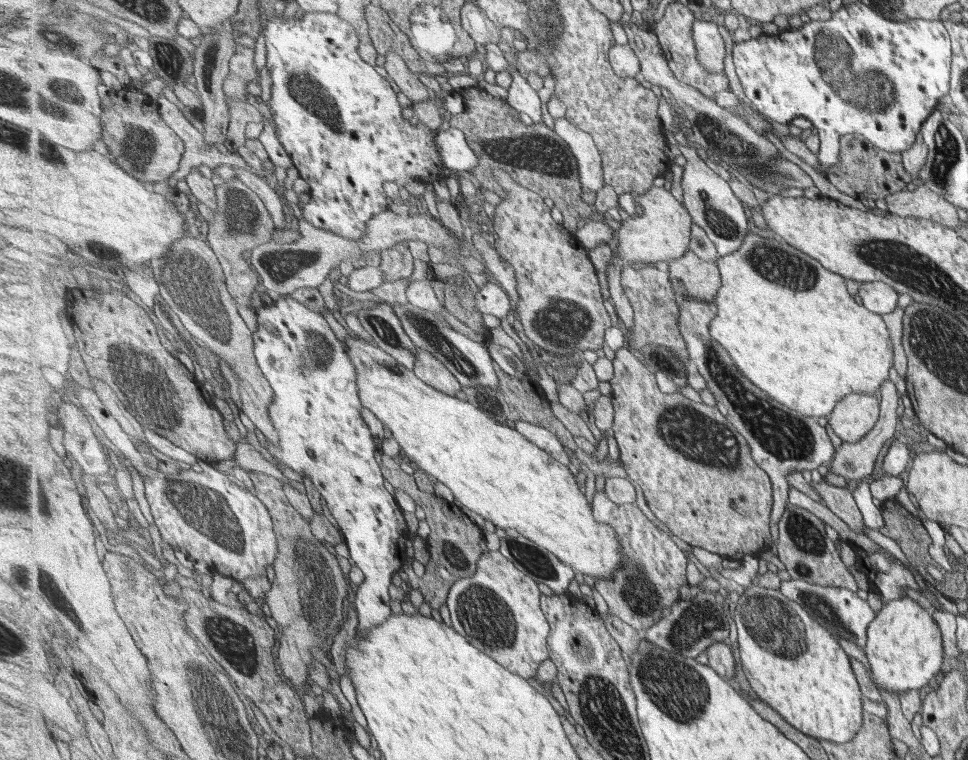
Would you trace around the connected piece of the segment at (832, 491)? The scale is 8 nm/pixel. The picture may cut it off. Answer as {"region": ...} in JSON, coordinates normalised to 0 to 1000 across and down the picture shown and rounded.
{"region":[[[839,634],[841,642],[849,651],[849,662],[853,662],[866,679],[869,679],[884,700],[893,703],[895,689],[892,676],[880,645],[862,639],[855,634]]]}

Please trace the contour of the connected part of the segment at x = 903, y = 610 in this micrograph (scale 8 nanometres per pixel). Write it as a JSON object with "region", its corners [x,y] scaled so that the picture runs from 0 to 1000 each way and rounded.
{"region":[[[938,784],[912,793],[911,803],[899,822],[898,849],[895,853],[905,905],[926,913],[936,908],[952,911],[975,871],[971,828],[961,805]]]}

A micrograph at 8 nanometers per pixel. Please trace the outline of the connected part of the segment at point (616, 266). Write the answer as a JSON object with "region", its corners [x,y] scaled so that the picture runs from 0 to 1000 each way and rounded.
{"region":[[[677,245],[659,257],[659,267],[662,272],[661,282],[651,284],[639,300],[639,321],[636,339],[630,350],[630,379],[632,397],[636,403],[639,418],[651,437],[656,429],[656,405],[650,388],[646,386],[645,354],[647,349],[665,350],[678,345],[693,345],[705,339],[713,330],[715,321],[715,297],[717,297],[716,282],[711,272],[698,259],[694,250]]]}

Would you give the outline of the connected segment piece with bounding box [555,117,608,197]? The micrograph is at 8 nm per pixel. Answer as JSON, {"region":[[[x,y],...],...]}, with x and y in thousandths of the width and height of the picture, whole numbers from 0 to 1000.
{"region":[[[586,154],[579,155],[574,158],[574,172],[577,179],[587,189],[589,195],[593,197],[597,213],[599,213],[599,232],[601,232],[601,246],[607,247],[610,251],[614,253],[615,259],[617,258],[617,251],[622,250],[626,242],[626,221],[624,221],[624,211],[621,197],[618,195],[617,187],[612,176],[600,171],[597,166],[594,166],[589,157]]]}

